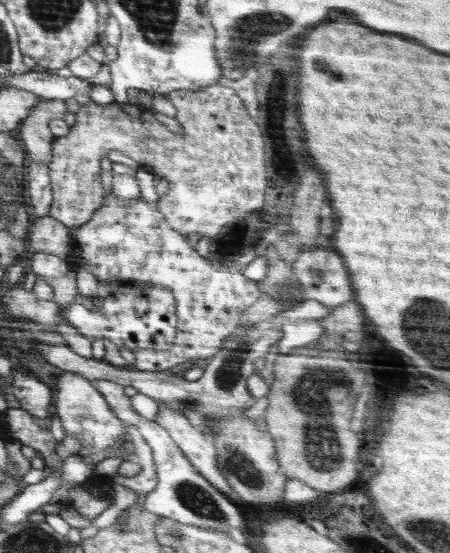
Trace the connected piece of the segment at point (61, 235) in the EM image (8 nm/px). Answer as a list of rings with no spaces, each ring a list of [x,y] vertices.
[[[48,215],[33,222],[30,247],[66,260],[73,256],[69,245],[70,228]]]

